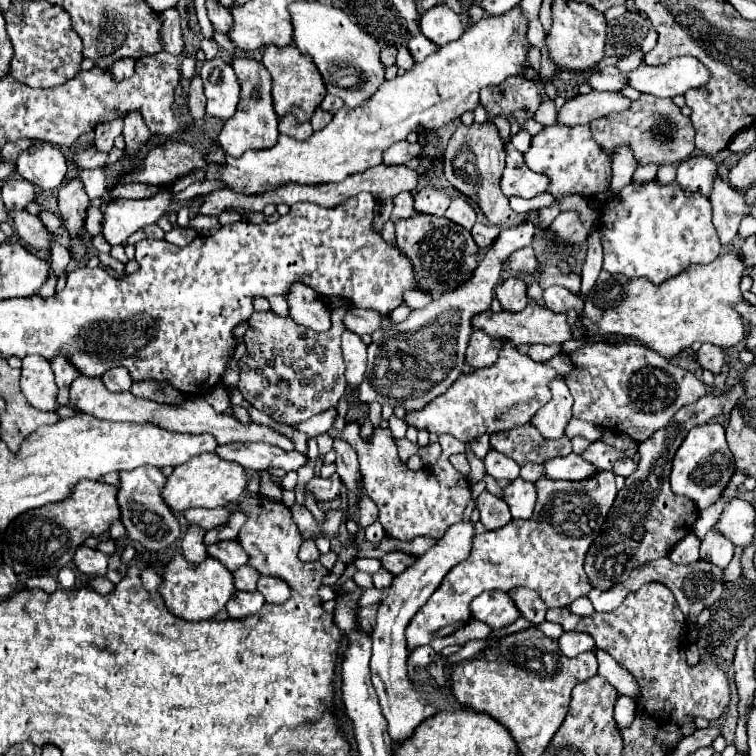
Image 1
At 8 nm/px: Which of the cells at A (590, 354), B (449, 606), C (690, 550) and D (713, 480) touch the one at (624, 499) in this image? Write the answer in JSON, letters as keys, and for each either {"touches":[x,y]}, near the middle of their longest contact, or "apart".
{"A":{"touches":[672,416]},"B":{"touches":[594,540]},"C":{"touches":[678,542]},"D":{"touches":[674,456]}}

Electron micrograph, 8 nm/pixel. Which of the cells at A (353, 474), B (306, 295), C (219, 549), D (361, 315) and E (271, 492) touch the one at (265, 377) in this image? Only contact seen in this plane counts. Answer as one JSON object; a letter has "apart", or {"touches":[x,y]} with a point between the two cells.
{"A":"apart","B":{"touches":[312,328]},"C":"apart","D":{"touches":[342,319]},"E":"apart"}

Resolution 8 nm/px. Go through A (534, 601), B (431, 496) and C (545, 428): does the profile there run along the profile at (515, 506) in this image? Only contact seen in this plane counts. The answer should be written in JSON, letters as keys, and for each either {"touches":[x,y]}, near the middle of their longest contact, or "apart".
{"A":"apart","B":"apart","C":"apart"}

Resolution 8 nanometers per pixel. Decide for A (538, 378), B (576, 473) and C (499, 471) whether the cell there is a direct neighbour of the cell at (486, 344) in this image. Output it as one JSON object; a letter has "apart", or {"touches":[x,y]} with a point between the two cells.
{"A":{"touches":[494,362]},"B":"apart","C":"apart"}

